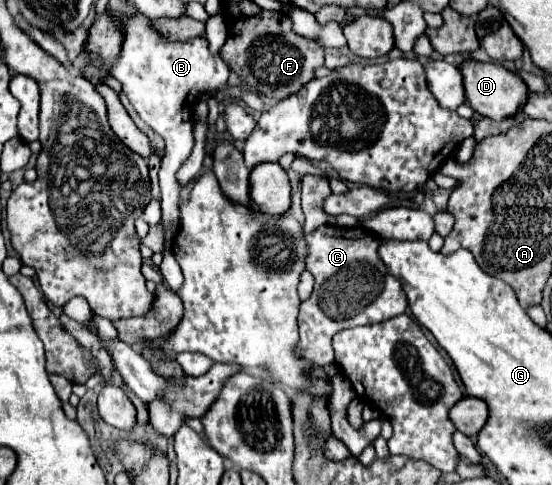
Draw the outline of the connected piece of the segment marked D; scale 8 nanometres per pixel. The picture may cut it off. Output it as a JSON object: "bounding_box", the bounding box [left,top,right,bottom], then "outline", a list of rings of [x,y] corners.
{"bounding_box":[460,61,530,121],"outline":[[[468,61],[460,67],[460,71],[464,75],[466,99],[476,113],[480,113],[492,121],[504,121],[508,117],[514,117],[518,111],[522,111],[522,105],[526,105],[526,97],[530,95],[528,85],[516,73],[504,69],[502,65]]]}

